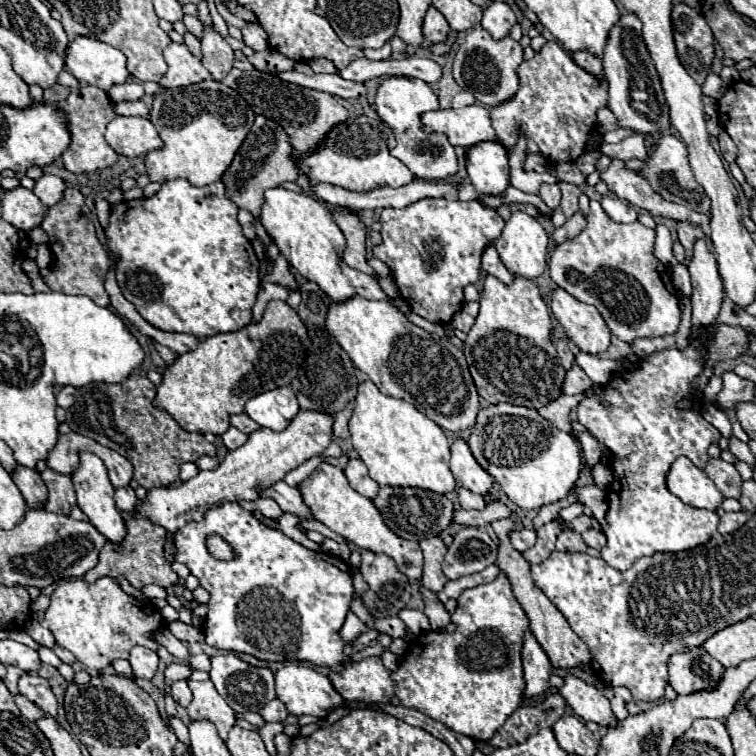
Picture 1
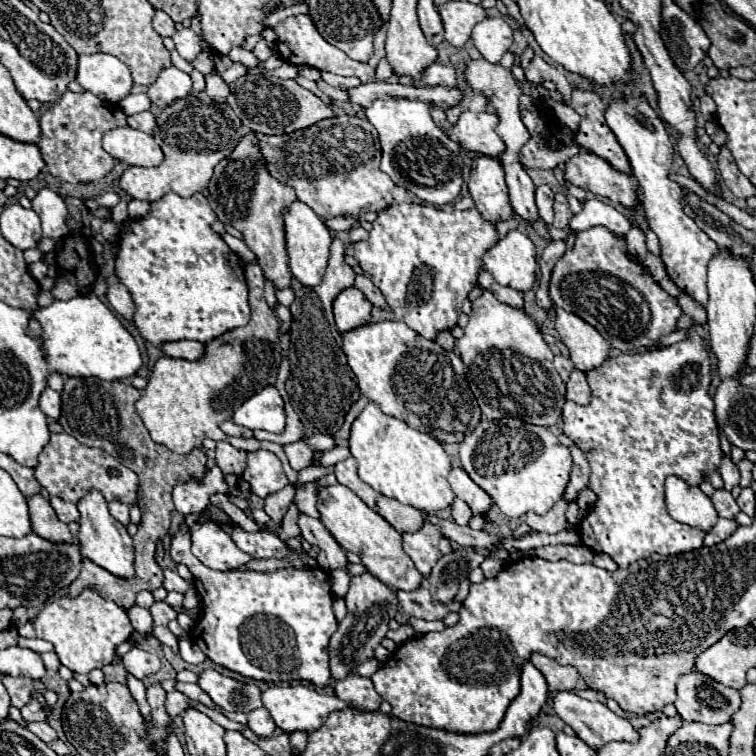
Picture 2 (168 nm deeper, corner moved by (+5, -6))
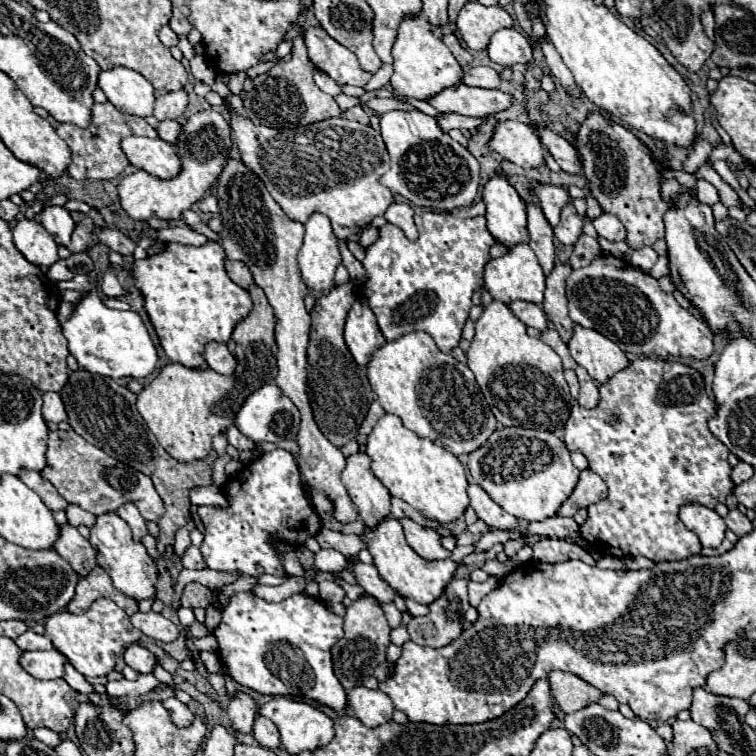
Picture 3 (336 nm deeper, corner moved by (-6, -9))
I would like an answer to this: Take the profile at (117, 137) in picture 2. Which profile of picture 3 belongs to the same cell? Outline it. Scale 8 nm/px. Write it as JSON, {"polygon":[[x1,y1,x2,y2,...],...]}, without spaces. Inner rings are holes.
{"polygon":[[129,136,123,140,121,146,135,168,145,170,155,178,169,180,175,178,181,170,181,160,175,154,175,148,161,138,151,140,151,138]]}

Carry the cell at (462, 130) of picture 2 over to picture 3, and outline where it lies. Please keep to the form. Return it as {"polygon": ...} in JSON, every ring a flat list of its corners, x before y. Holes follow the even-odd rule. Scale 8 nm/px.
{"polygon":[[505,120,497,126,491,142,491,150,501,158,521,168,545,166,545,150,529,124,517,120]]}

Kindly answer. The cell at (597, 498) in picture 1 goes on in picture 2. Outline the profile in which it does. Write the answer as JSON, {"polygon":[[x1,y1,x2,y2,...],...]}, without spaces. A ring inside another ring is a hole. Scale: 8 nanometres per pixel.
{"polygon":[[564,497,546,513,546,515,536,515,536,513,528,513,526,515,526,523,538,531,538,533,548,533,548,535,554,535,554,533,565,530,567,525,566,509,568,509,570,501,566,501]]}

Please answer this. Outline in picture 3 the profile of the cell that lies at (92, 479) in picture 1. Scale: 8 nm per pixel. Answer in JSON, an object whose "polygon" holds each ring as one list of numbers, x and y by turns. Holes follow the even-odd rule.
{"polygon":[[113,512,103,514,97,518,97,524,91,528,89,536,91,546,97,550,97,564,111,576,113,586,123,592,125,596,133,600,145,600,155,594,155,582,157,582,157,564,147,554,145,546,141,542,135,542,131,538,129,526]]}

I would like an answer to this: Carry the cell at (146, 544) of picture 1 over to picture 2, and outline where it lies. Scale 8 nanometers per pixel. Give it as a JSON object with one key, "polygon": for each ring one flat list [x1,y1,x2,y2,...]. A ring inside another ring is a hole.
{"polygon":[[66,377,64,379,64,391,62,391,62,417,60,425,64,431,72,437,76,437,82,445,98,447,124,463,128,469,132,469,140,479,138,489,138,507,142,511,142,521,138,525,138,533,134,535,134,577,116,577,108,573,106,569,98,567,90,559,82,561,82,571,70,585,70,595,76,597,84,587,94,589,100,593,106,601,114,601,122,609,130,609,134,605,136,593,142,589,156,591,164,583,162,567,154,561,156,553,156,541,164,535,168,535,170,529,170,513,174,509,172,503,172,487,180,481,188,481,192,475,200,477,206,469,206,455,202,449,194,449,186,455,178,455,170,451,164,445,158,445,152,441,148,429,140,421,136,413,136,399,140,399,140,391,132,387,130,383,122,381,102,381,96,377,80,379,80,377]]}

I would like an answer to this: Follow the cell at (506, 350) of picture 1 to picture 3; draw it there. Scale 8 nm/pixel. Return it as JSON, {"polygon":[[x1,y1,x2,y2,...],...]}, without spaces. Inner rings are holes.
{"polygon":[[497,300,483,308,481,318,475,322,475,330,475,338,465,352,467,364,473,370,497,422,503,426,551,432,563,428,573,400,563,378,561,358,539,338,531,338,525,332,525,324,509,310,509,306]]}

